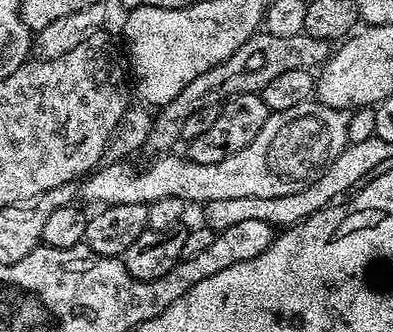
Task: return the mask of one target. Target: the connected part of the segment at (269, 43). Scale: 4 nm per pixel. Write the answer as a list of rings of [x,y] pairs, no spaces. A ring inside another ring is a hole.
[[[262,30],[256,32],[241,46],[237,46],[237,50],[233,50],[233,54],[225,58],[225,62],[205,70],[205,74],[197,74],[197,78],[193,78],[193,82],[189,82],[189,86],[185,86],[185,90],[177,94],[177,98],[162,105],[154,113],[146,147],[152,148],[152,153],[155,154],[170,153],[174,149],[171,147],[177,142],[180,143],[185,118],[197,114],[197,110],[210,104],[222,105],[233,96],[250,92],[262,93],[264,86],[270,80],[277,78],[280,74],[285,74],[288,70],[318,69],[327,61],[332,51],[332,45],[328,41],[306,34],[293,38],[277,38]]]

